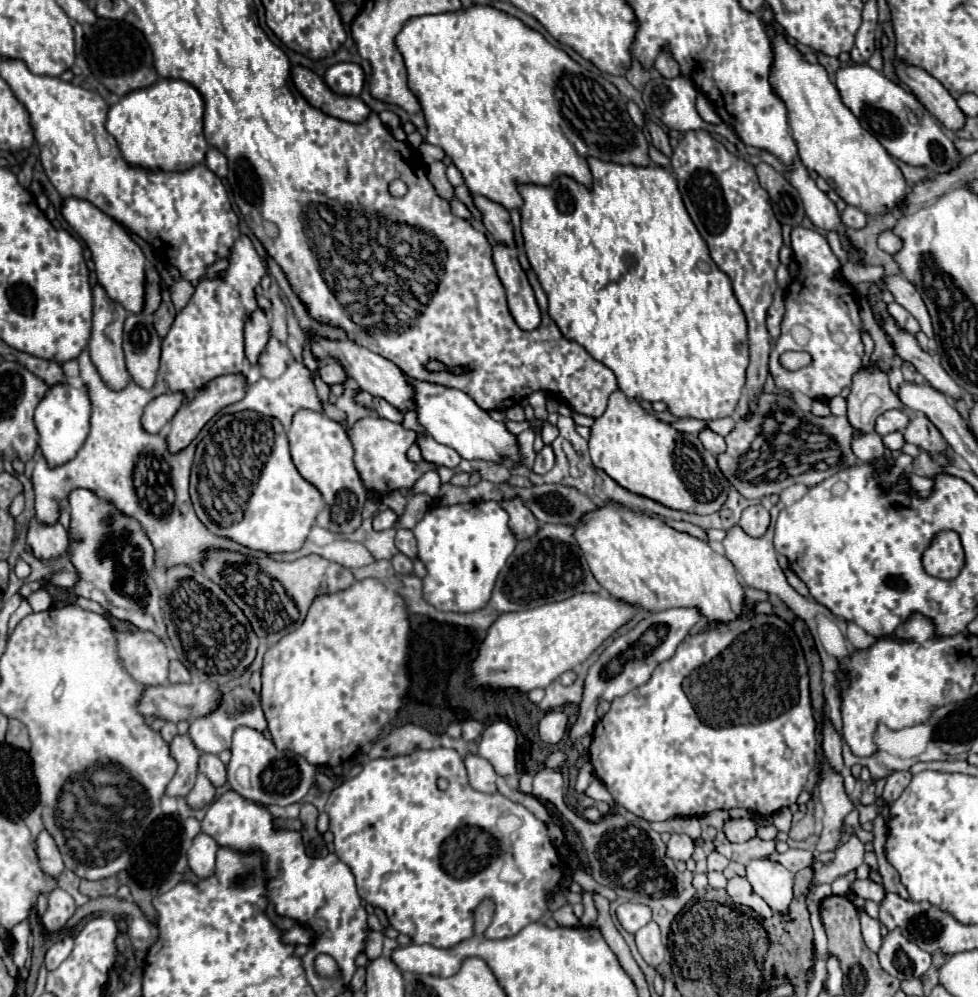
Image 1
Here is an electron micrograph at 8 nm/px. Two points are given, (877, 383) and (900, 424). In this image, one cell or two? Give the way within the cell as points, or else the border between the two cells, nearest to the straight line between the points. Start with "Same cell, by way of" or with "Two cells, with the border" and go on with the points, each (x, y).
Two cells, with the border (874, 432), (876, 419), (882, 413), (885, 413), (889, 410), (908, 411)

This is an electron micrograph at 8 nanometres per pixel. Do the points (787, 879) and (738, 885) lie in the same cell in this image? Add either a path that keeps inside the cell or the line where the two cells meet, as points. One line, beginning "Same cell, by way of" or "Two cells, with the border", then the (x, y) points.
Two cells, with the border (745, 875), (750, 885), (752, 885), (754, 893), (762, 897), (774, 912)

